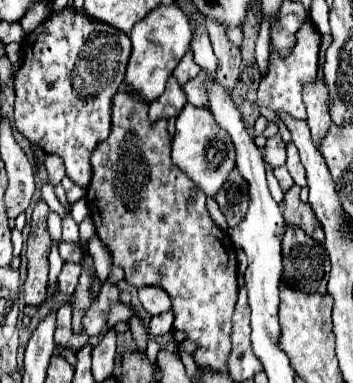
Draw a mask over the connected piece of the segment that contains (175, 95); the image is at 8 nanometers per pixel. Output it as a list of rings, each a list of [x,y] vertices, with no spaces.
[[[171,76],[171,78],[167,80],[167,86],[165,86],[163,96],[151,102],[149,118],[151,118],[151,120],[159,120],[159,118],[177,116],[185,104],[187,104],[185,92],[183,92],[183,88],[179,86],[179,82],[175,80],[175,76]]]

